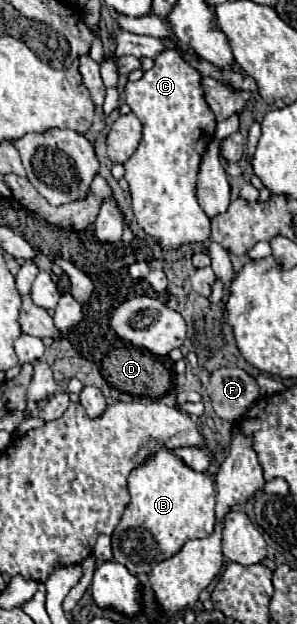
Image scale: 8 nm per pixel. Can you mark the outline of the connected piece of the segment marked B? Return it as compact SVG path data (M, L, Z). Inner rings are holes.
M157 449L155 455L131 471L127 483L131 501L111 539L113 561L125 565L133 575L151 573L153 565L173 557L185 541L213 533L217 503L213 479L187 467L171 449Z

